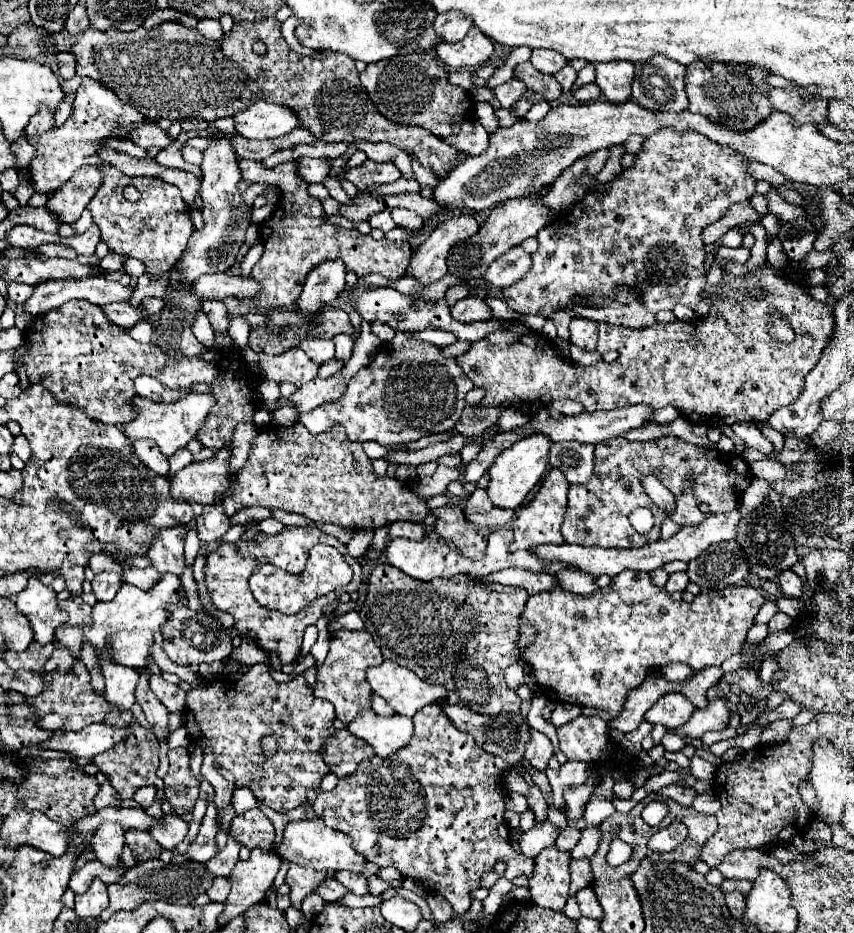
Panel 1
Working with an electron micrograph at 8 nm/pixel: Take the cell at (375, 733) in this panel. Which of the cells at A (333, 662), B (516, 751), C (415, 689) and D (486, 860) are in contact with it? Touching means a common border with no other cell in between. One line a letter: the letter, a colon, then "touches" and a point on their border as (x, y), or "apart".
A: touches (358, 714)
B: apart
C: touches (403, 715)
D: touches (404, 746)

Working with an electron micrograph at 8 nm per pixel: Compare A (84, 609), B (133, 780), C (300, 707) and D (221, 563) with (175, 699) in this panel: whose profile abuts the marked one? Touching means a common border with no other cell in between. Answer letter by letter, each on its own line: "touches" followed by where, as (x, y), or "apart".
A: apart
B: apart
C: touches (185, 702)
D: apart

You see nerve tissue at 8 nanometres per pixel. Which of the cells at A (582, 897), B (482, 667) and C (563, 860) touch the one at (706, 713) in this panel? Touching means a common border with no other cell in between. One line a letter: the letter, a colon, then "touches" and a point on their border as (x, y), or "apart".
A: apart
B: apart
C: apart

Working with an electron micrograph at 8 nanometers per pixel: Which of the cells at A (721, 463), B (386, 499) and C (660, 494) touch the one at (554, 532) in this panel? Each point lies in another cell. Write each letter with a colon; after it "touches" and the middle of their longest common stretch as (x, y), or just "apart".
A: touches (564, 514)
B: apart
C: apart

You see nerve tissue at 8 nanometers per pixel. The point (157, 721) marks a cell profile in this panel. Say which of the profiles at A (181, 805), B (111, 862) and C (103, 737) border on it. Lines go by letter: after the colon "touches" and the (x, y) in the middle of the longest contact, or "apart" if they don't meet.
A: touches (168, 763)
B: apart
C: apart

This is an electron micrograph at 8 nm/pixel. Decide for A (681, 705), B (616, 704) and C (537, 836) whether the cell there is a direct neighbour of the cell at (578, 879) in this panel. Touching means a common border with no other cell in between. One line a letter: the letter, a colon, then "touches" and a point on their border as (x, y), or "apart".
A: apart
B: apart
C: apart

